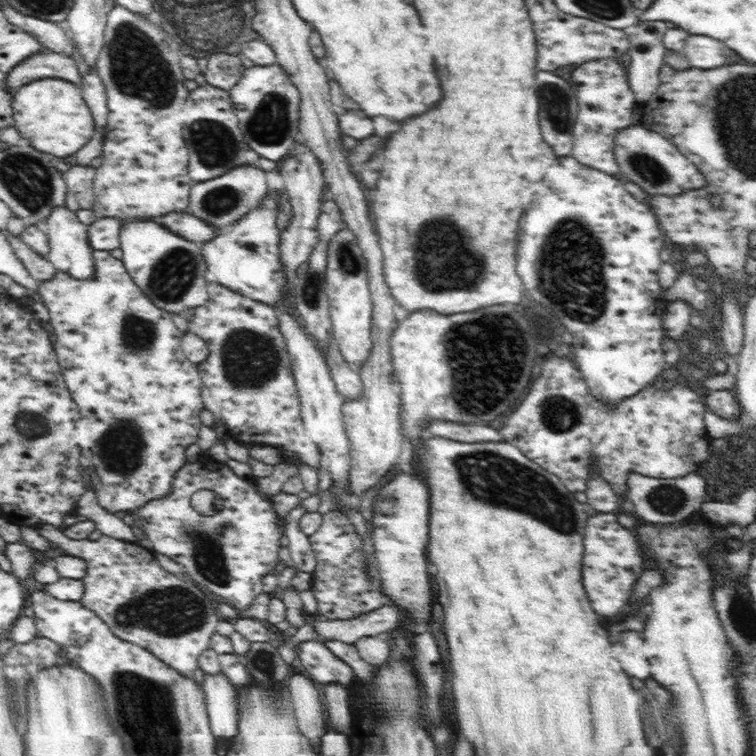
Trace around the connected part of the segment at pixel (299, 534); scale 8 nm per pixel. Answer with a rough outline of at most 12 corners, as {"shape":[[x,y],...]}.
{"shape":[[302,506],[283,520],[292,564],[315,571],[316,559],[308,536],[299,527]]}

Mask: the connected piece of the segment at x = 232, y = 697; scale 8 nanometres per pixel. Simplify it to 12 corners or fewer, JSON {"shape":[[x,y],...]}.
{"shape":[[206,675],[203,691],[212,734],[238,732],[237,688]]}

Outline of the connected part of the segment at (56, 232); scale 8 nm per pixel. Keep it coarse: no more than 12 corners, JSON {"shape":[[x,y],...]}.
{"shape":[[58,206],[38,227],[45,258],[76,280],[94,278],[88,227]]}

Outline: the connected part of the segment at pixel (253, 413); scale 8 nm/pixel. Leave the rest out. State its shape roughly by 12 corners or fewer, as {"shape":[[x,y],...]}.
{"shape":[[218,283],[183,313],[203,406],[318,468],[275,308]]}

